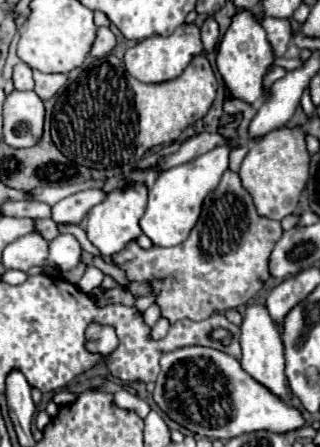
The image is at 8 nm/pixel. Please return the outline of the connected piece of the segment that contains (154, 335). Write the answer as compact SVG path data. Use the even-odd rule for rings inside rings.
M161 317L155 326L151 329L151 338L154 340L162 339L166 336L168 333L168 330L170 328L170 323L167 319Z

